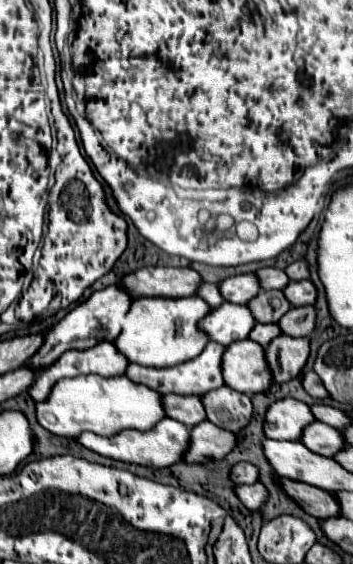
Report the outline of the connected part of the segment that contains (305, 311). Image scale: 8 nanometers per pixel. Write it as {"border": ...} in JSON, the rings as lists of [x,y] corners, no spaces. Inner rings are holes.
{"border":[[[301,306],[301,308],[291,308],[281,320],[281,330],[283,334],[289,336],[309,336],[315,330],[317,324],[317,310],[315,306]]]}

